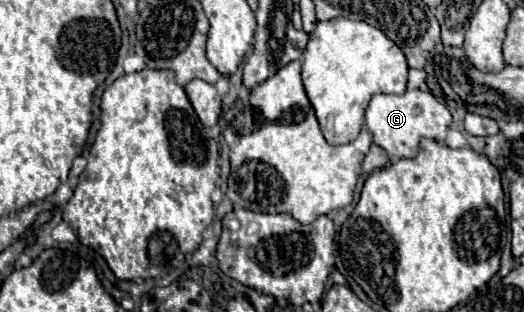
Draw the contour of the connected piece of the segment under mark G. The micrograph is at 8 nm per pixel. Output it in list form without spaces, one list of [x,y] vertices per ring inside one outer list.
[[[406,90],[402,96],[396,94],[372,96],[366,110],[366,124],[374,136],[374,144],[384,148],[390,158],[412,158],[418,154],[420,138],[432,138],[436,142],[444,142],[446,132],[452,124],[452,114],[430,92]]]

